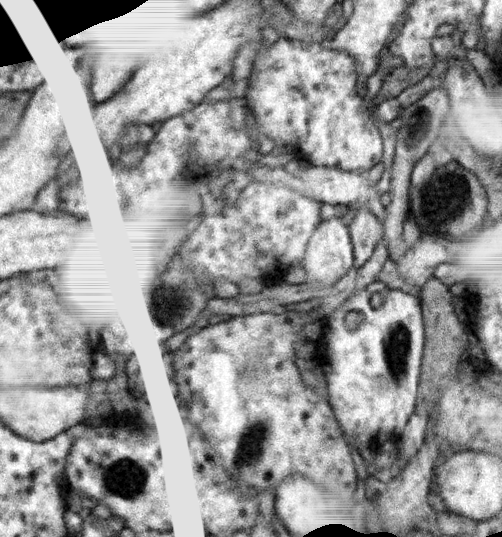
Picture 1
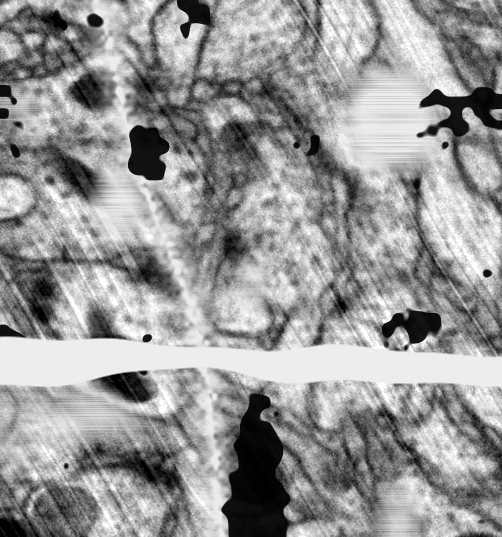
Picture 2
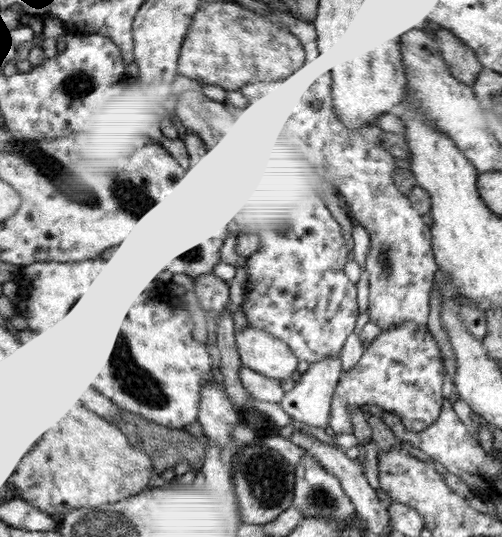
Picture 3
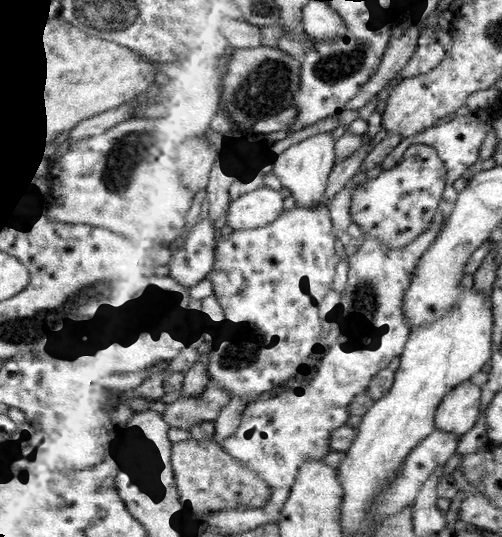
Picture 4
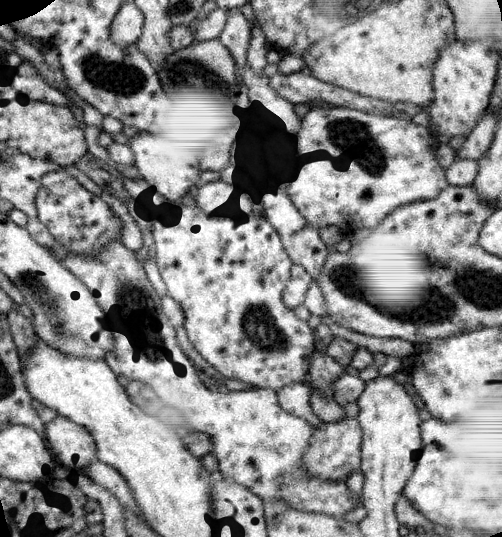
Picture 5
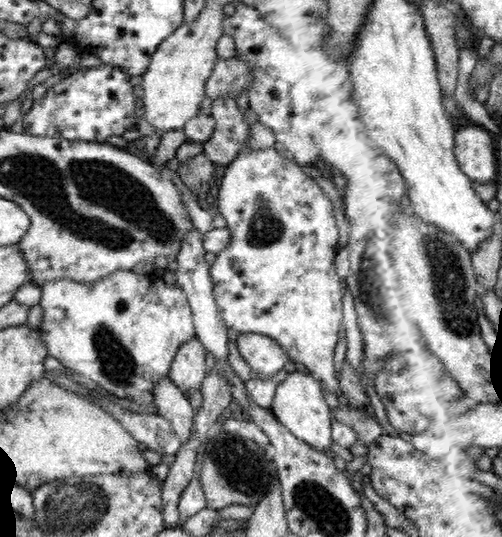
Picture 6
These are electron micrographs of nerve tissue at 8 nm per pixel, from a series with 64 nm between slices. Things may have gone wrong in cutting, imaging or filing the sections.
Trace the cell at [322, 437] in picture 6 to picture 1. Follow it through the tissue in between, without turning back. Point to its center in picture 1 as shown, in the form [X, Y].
[322, 185]

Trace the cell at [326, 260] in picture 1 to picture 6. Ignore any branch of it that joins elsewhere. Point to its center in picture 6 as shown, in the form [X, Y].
[262, 354]

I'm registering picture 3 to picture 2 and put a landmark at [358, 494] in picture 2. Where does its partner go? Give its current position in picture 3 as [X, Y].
[365, 485]

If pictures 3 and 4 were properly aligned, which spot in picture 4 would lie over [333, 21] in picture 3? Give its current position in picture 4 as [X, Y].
[297, 531]

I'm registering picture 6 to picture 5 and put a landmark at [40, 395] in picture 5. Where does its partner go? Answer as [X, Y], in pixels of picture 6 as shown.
[489, 213]

